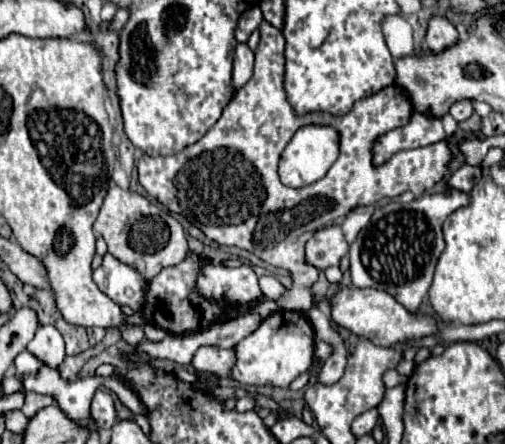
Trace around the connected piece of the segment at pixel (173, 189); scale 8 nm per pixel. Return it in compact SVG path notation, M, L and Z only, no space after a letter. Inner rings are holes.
M262 20L260 44L254 52L256 54L254 74L252 74L250 82L234 94L234 98L228 102L228 106L224 108L218 122L196 144L186 146L182 152L172 154L172 156L158 156L158 158L142 156L138 160L136 168L138 168L140 184L152 198L156 198L170 212L176 212L182 216L186 214L186 220L190 224L198 226L210 240L214 240L222 246L244 248L272 266L286 268L290 272L294 292L284 294L282 298L276 300L276 304L282 310L296 310L296 312L306 314L312 308L312 292L298 292L298 290L310 290L320 274L320 270L310 266L304 258L304 246L310 240L310 236L316 230L324 228L326 224L328 226L342 224L346 214L350 210L354 210L356 206L376 204L382 198L394 198L406 190L414 192L416 196L422 196L426 190L430 190L434 184L438 184L448 174L448 164L452 162L452 152L450 152L448 142L442 140L442 142L414 148L414 150L400 150L398 154L390 156L380 166L372 164L374 142L382 134L386 134L398 126L404 126L412 114L412 100L406 94L406 90L402 90L402 86L398 86L398 84L386 86L380 92L358 100L354 104L352 112L348 112L346 116L332 116L332 114L324 114L324 112L296 116L292 112L292 106L288 104L286 92L284 92L284 44L286 44L286 40L284 40L282 32L274 30L274 26L270 26L266 20ZM308 124L334 128L340 138L340 156L330 166L330 170L324 178L316 180L310 186L288 188L278 178L278 160L280 160L280 154L286 148L286 144L296 134L296 130L300 126L308 126Z

